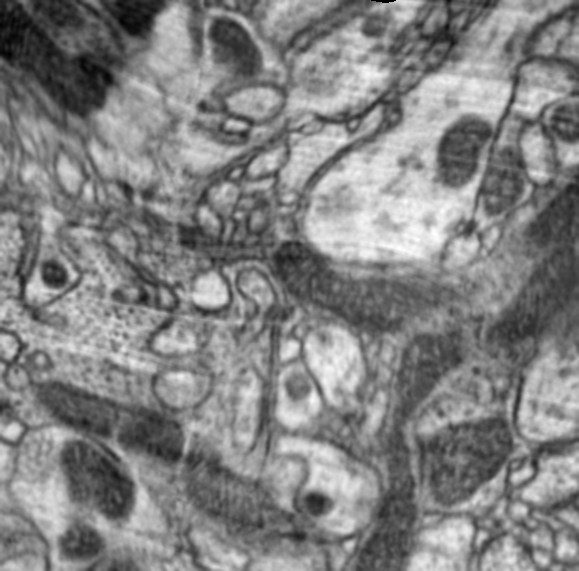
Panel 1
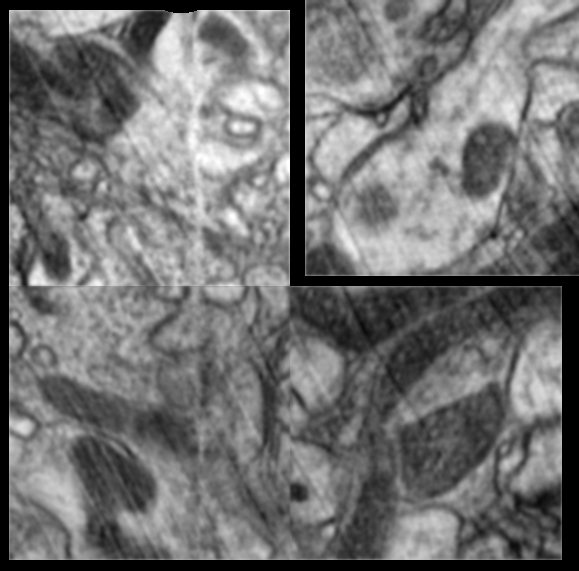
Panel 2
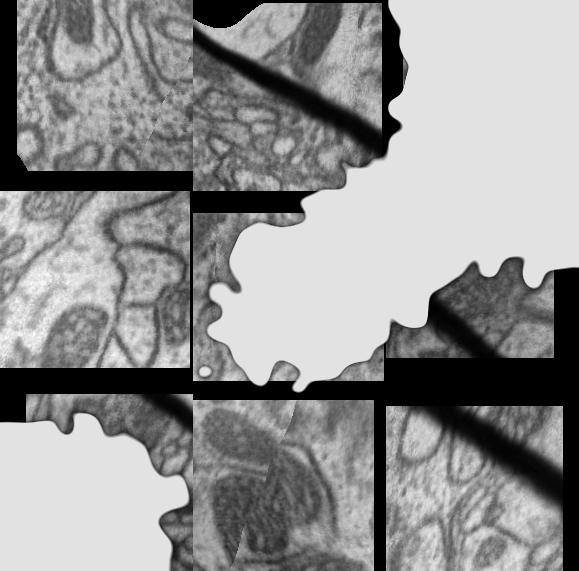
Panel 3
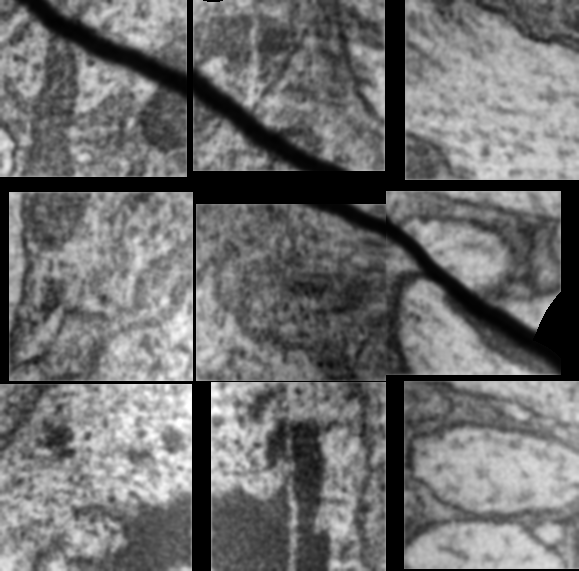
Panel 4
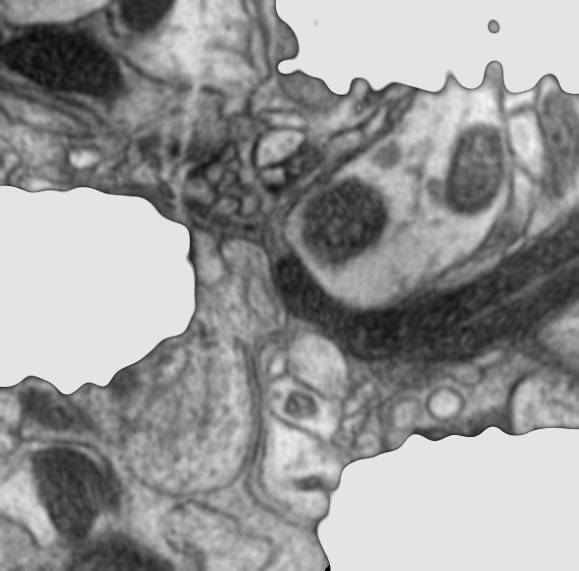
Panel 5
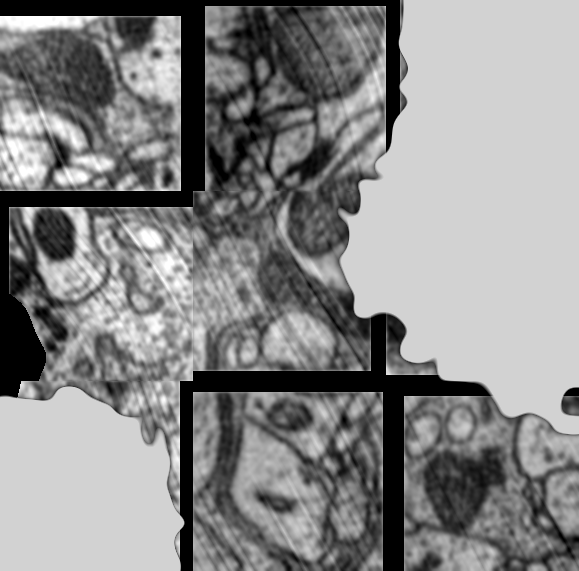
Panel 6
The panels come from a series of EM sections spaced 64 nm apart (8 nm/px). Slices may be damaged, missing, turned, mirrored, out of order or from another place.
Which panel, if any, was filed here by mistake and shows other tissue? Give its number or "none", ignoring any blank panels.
4

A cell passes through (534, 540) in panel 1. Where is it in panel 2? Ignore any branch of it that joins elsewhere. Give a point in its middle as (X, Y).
(533, 538)

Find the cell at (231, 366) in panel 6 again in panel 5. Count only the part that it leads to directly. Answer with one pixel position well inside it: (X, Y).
(265, 355)

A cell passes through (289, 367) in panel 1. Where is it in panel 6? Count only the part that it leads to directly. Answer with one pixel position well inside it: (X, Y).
(309, 423)

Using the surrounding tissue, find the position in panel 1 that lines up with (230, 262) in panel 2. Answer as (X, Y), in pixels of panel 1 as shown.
(206, 252)

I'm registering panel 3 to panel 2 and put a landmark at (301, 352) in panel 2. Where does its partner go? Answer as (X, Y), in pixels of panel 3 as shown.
(520, 490)

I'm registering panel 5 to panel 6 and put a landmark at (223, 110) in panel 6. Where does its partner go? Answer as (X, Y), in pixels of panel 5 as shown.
(217, 97)

